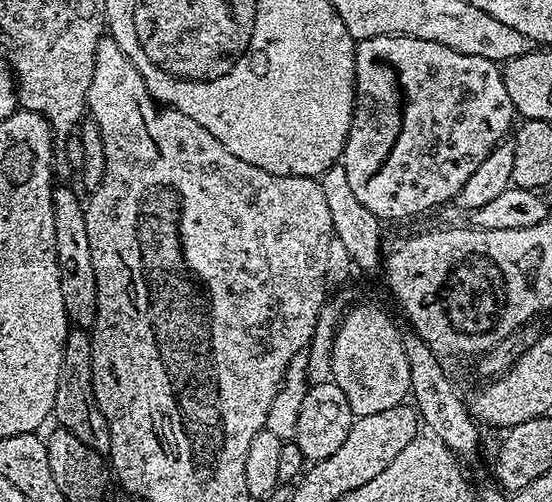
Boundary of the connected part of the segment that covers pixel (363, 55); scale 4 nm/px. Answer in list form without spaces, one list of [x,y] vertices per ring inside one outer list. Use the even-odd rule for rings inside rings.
[[[378,35],[368,39],[360,39],[355,44],[355,108],[353,121],[349,129],[349,137],[345,141],[341,160],[349,185],[353,193],[380,221],[387,219],[407,219],[410,215],[419,215],[422,211],[431,211],[442,203],[450,204],[455,195],[477,173],[477,169],[489,157],[494,147],[504,142],[516,122],[517,112],[513,101],[509,101],[509,89],[505,89],[505,81],[500,64],[489,61],[485,57],[473,57],[465,53],[457,53],[457,49],[449,49],[449,45],[441,45],[437,41],[425,41],[408,35]]]

